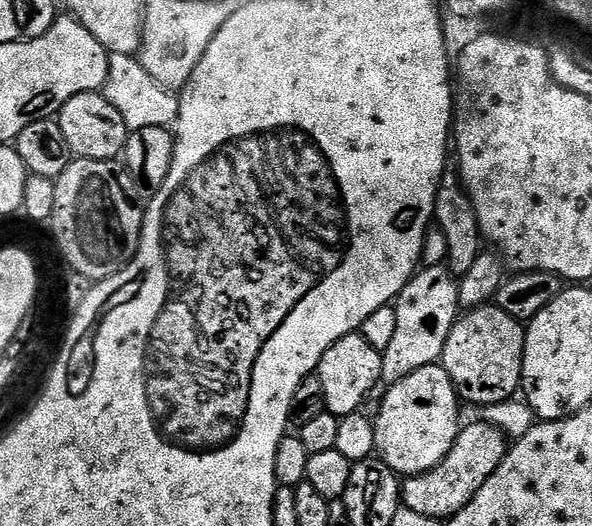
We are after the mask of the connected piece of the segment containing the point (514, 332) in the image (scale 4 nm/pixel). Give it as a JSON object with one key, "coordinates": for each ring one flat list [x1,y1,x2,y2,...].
{"coordinates":[[494,304,479,306,475,310,460,313,456,317,453,328,449,332,449,340,445,340,441,364,445,372,449,372,449,380,453,380,456,392,464,403,472,402,476,408,510,402,520,393,523,380,523,349,525,348,525,326,518,322,509,312,501,312]]}

